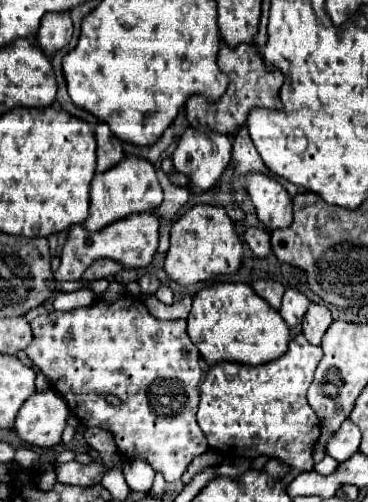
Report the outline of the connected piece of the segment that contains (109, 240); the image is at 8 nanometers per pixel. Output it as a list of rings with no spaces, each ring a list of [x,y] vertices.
[[[137,213],[133,217],[119,219],[97,233],[89,233],[83,225],[73,225],[69,229],[69,239],[61,253],[61,265],[55,271],[57,281],[77,281],[85,269],[97,259],[111,259],[123,265],[123,269],[141,269],[147,267],[157,251],[159,241],[159,219],[153,213]]]

